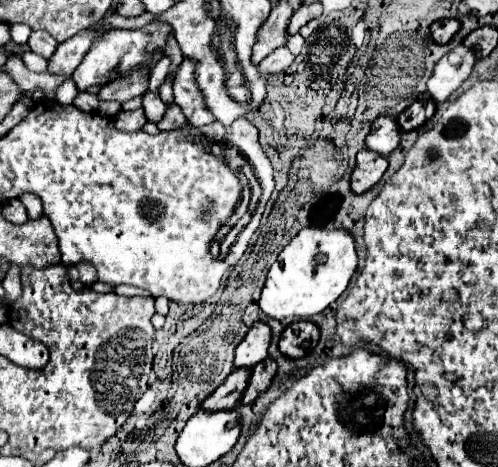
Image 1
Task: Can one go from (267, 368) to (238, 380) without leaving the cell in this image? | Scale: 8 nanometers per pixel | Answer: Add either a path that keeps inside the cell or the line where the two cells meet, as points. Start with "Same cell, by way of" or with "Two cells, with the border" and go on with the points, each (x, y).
Two cells, with the border (241, 401), (244, 392), (248, 387), (251, 369)

